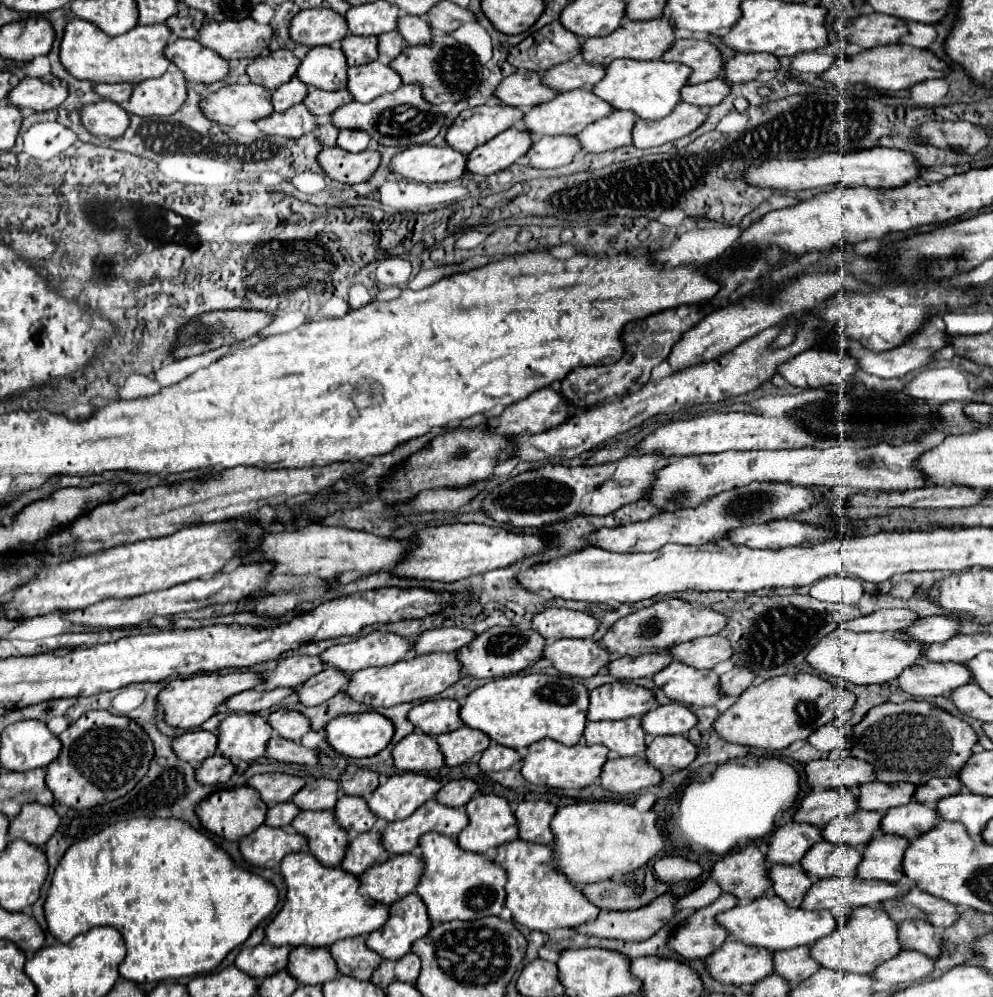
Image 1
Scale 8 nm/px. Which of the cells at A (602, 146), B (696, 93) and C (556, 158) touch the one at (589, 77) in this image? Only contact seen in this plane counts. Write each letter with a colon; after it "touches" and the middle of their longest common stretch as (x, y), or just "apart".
A: apart
B: apart
C: apart

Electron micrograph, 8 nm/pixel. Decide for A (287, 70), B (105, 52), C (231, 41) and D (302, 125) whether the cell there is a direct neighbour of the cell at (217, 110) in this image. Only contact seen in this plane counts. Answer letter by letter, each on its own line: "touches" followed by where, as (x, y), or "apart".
A: touches (261, 86)
B: apart
C: apart
D: touches (262, 118)

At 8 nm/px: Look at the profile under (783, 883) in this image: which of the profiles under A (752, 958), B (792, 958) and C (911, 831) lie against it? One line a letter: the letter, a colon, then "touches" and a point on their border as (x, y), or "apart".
A: apart
B: apart
C: apart

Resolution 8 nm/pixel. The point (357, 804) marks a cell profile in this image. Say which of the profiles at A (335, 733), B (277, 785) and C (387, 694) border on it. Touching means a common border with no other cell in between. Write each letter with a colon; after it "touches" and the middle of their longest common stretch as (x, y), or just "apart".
A: apart
B: apart
C: apart

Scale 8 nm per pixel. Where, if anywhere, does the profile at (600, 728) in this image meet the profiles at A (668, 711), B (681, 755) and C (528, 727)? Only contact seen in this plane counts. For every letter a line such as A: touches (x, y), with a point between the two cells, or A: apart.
A: touches (642, 729)
B: touches (646, 745)
C: touches (583, 732)

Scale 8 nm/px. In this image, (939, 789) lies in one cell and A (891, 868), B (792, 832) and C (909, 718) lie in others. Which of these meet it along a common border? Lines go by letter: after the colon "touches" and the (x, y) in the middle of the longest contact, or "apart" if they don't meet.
A: apart
B: apart
C: touches (934, 777)

